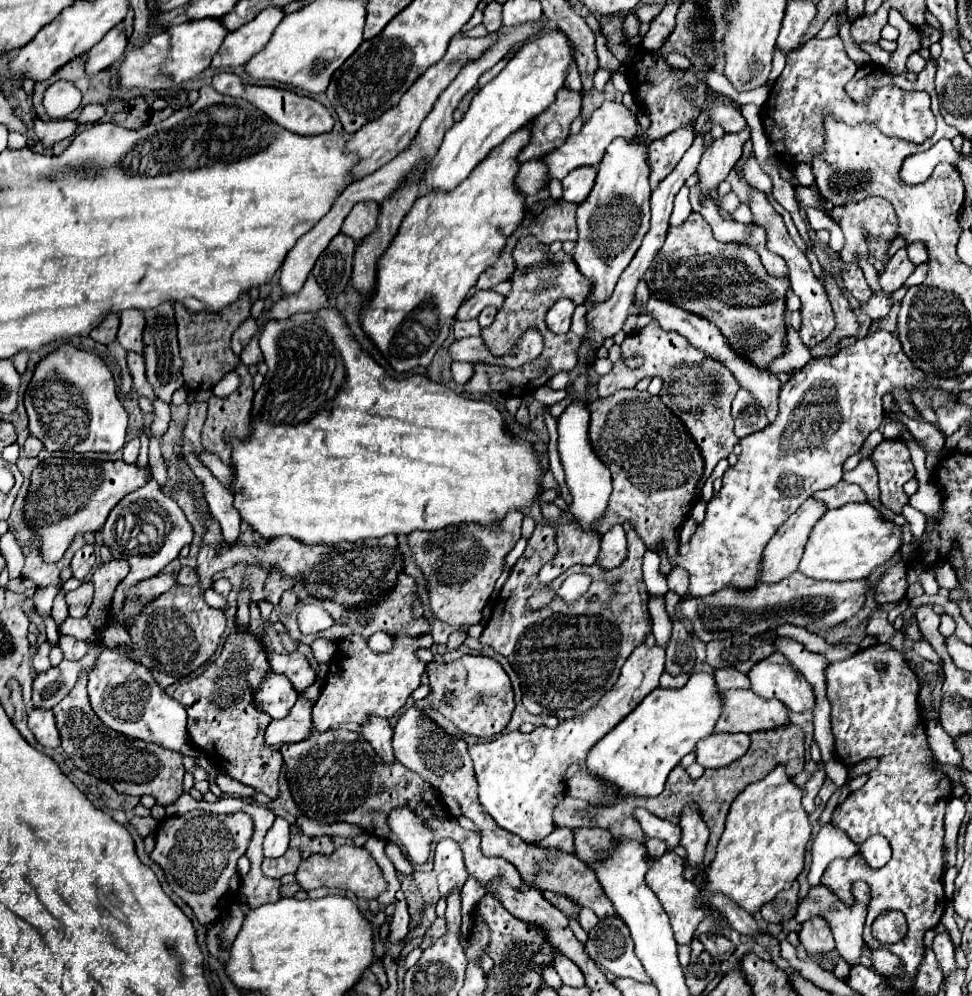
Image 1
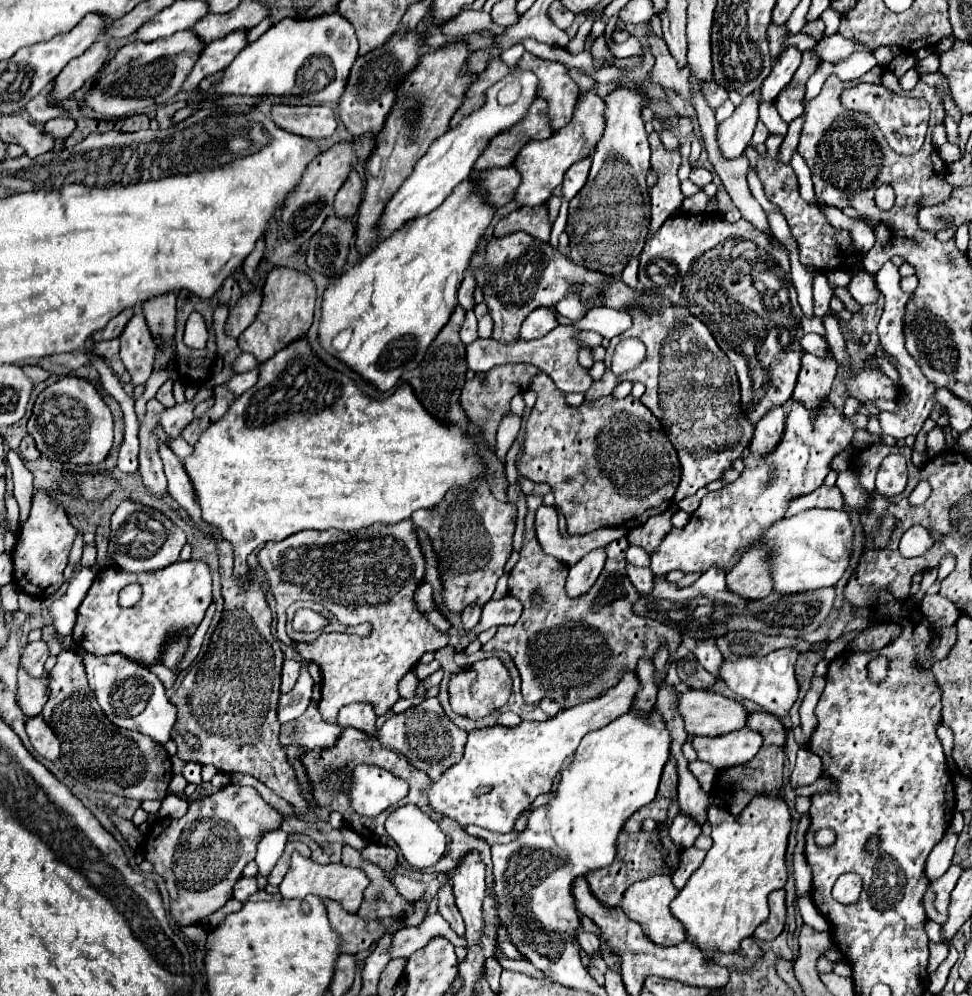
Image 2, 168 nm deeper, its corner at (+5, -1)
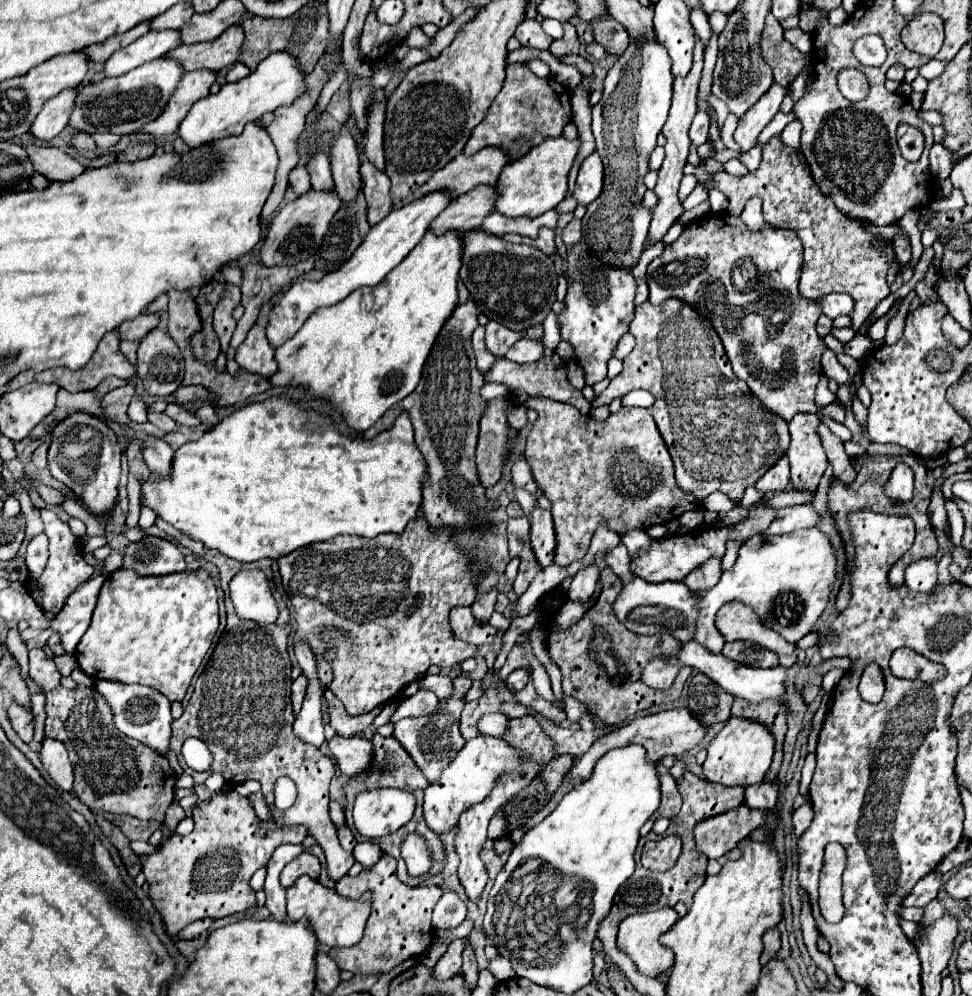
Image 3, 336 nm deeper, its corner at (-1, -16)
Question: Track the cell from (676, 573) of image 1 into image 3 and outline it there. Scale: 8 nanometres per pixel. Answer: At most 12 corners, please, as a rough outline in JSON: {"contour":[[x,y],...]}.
{"contour":[[710,556],[692,570],[684,584],[700,590],[716,584],[722,574],[722,558]]}

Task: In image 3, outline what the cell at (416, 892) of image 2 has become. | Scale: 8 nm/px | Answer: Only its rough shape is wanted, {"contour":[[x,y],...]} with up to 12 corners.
{"contour":[[388,854],[336,891],[371,892],[364,938],[330,958],[352,974],[390,972],[434,942],[438,886],[396,878]]}

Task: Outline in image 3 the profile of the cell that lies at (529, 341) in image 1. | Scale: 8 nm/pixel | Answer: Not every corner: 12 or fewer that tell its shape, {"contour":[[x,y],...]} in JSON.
{"contour":[[554,352],[534,364],[498,358],[488,382],[552,398],[590,414],[590,402],[566,380]]}

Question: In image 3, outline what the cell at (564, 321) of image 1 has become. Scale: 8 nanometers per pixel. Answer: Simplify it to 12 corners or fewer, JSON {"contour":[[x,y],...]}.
{"contour":[[518,340],[502,358],[526,364],[544,354],[538,340]]}

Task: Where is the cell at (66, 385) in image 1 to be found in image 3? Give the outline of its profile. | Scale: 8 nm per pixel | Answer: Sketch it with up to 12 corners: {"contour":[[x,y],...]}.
{"contour":[[100,418],[54,426],[48,468],[96,518],[112,520],[120,456]]}

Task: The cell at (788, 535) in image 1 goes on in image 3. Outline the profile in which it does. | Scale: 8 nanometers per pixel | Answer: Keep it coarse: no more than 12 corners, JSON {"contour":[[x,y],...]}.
{"contour":[[726,604],[716,630],[726,642],[752,640],[778,656],[794,644],[768,632],[744,604]]}

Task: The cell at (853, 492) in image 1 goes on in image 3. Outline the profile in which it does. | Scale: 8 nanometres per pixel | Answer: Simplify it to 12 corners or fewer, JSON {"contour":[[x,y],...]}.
{"contour":[[810,504],[790,506],[762,532],[768,536],[812,528],[818,514]]}

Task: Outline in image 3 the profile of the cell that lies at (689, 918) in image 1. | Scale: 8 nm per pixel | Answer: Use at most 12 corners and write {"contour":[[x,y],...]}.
{"contour":[[674,908],[628,916],[616,946],[640,974],[658,978],[672,952],[658,942],[678,920]]}

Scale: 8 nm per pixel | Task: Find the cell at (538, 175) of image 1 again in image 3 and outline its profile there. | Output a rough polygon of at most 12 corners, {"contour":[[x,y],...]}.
{"contour":[[476,186],[454,198],[430,230],[468,232],[492,214],[496,190]]}

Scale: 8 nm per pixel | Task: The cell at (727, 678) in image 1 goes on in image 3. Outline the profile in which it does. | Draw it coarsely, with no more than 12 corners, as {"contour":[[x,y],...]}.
{"contour":[[818,528],[752,536],[694,590],[694,640],[742,602],[796,644],[826,608],[836,556]]}

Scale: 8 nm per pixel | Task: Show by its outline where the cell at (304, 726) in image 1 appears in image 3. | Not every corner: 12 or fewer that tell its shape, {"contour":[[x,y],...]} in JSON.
{"contour":[[336,734],[332,758],[350,778],[368,776],[374,748],[370,740]]}

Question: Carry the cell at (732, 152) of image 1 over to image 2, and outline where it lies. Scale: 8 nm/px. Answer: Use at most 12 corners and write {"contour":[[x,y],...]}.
{"contour":[[760,91],[718,125],[724,159],[736,159],[748,147],[758,121]]}

